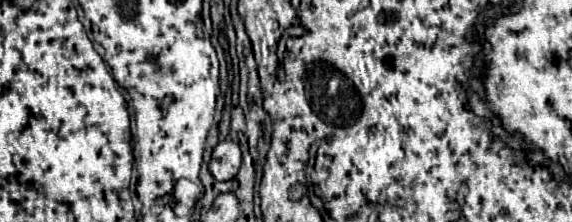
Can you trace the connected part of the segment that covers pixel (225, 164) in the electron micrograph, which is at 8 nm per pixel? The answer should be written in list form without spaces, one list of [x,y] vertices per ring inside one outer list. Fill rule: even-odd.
[[[223,140],[213,148],[213,158],[209,162],[209,172],[215,180],[231,180],[241,166],[241,150],[235,142]]]

